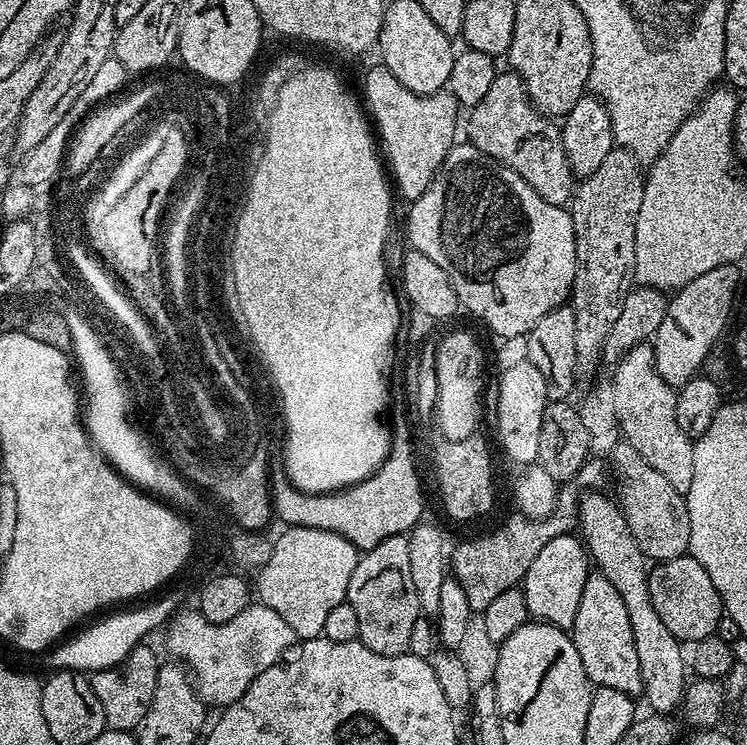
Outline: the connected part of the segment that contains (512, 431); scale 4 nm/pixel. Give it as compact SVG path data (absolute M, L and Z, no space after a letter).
M528 360L518 362L501 371L496 404L496 430L507 456L519 466L537 461L541 414L548 401L545 379L542 372Z

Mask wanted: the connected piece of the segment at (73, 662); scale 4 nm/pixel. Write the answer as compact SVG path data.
M168 592L165 596L159 596L155 597L157 600L153 604L144 604L141 608L128 608L125 612L114 613L113 616L101 615L96 618L101 618L101 620L93 619L91 621L93 624L89 628L81 627L79 631L72 634L77 634L77 636L69 635L67 639L57 643L51 649L50 655L52 655L53 664L51 667L56 670L83 672L85 674L113 668L118 662L122 662L126 658L126 654L130 654L130 650L134 650L139 644L145 643L149 639L148 635L155 628L162 627L161 629L163 629L181 611L182 605L180 605L178 593Z

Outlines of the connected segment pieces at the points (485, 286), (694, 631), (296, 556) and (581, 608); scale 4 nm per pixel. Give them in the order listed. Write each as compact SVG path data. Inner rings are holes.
M457 142L446 154L442 166L434 174L430 186L416 200L411 201L408 212L408 240L413 249L426 258L438 262L442 270L446 270L448 281L454 286L456 297L460 299L460 308L468 311L470 315L477 316L494 335L499 338L509 336L527 336L528 331L542 318L542 314L550 314L550 310L561 307L569 299L572 283L574 282L574 270L576 269L576 239L574 238L574 222L572 213L567 207L546 202L546 198L538 198L534 190L514 170L510 170L505 164L491 160L482 150L467 142Z
M691 554L657 563L649 571L648 585L650 602L654 602L658 618L662 618L666 630L670 630L676 640L695 642L717 635L720 616L722 620L725 615L724 604L720 601L718 590L714 590L714 582L710 582L710 574L702 570Z
M288 528L286 534L272 546L270 562L263 564L255 573L255 595L258 597L259 603L265 604L270 610L275 610L301 641L317 639L323 633L326 617L330 615L330 610L334 610L334 606L347 601L350 574L354 574L357 559L357 548L346 538L342 538L330 530Z
M599 570L593 571L586 578L586 587L582 589L582 602L578 602L578 615L574 618L570 635L578 650L578 658L582 658L582 670L586 670L588 679L596 688L622 690L622 694L633 698L643 693L642 669L638 667L638 650L634 650L634 630L630 630L630 617L626 614L626 606L618 590L614 590L613 583Z

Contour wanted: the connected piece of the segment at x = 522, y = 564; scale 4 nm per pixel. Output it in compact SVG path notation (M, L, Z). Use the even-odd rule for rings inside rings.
M590 456L579 468L573 480L565 481L558 490L556 508L543 519L530 519L519 512L512 512L496 530L460 543L450 554L450 564L456 579L467 597L473 613L482 614L503 590L515 587L524 579L525 572L534 562L535 555L551 539L569 535L579 521L580 498L585 491L599 491L610 478L607 461Z

